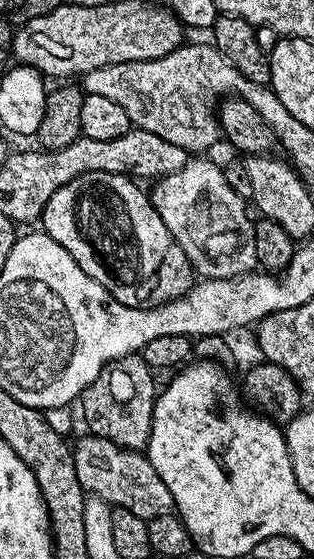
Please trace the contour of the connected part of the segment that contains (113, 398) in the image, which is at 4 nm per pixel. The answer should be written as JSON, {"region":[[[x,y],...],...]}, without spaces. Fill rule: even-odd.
{"region":[[[128,355],[120,357],[117,361],[108,361],[81,398],[83,417],[91,428],[88,430],[96,437],[117,443],[122,449],[146,450],[147,440],[151,434],[151,411],[155,408],[157,396],[155,381],[151,377],[154,377],[153,370],[143,362],[142,356]]]}

